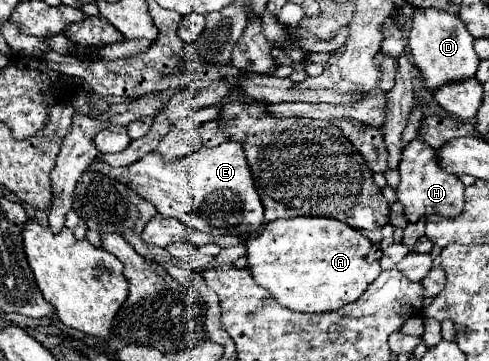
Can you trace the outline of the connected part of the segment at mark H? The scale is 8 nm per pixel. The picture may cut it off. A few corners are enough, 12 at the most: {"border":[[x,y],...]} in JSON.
{"border":[[421,140],[403,148],[397,198],[409,223],[459,216],[465,186]]}

